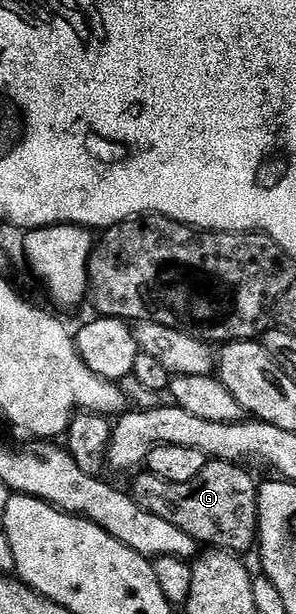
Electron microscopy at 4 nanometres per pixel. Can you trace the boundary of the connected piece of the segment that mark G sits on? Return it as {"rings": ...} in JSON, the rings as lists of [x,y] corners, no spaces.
{"rings":[[[207,461],[204,472],[187,480],[184,484],[161,482],[159,478],[142,472],[134,482],[132,496],[148,512],[176,524],[180,532],[188,532],[199,544],[206,548],[229,550],[231,554],[245,555],[245,550],[255,549],[258,541],[258,487],[259,483],[245,470],[245,465],[236,462]]]}

